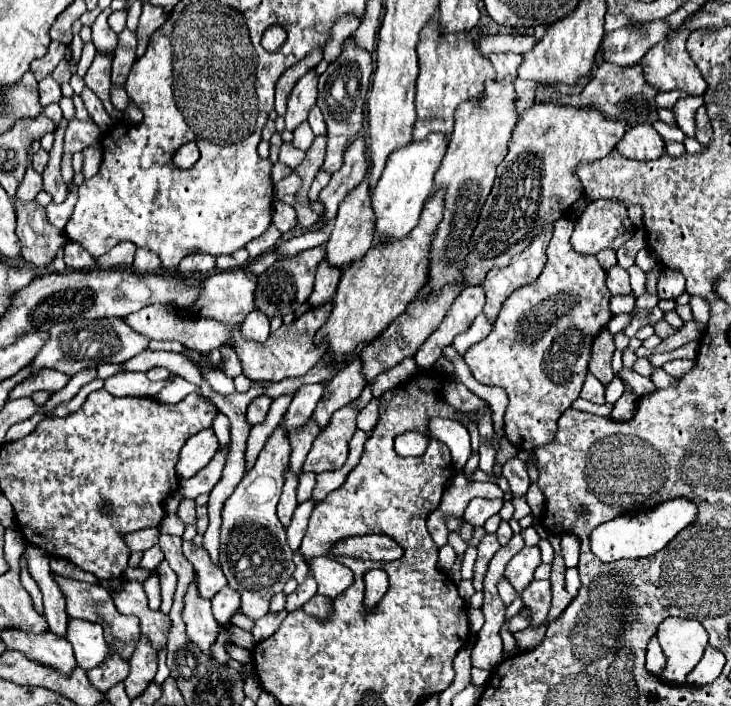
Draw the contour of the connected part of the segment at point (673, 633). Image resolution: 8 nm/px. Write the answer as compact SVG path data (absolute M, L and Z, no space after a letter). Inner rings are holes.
M666 617L660 623L656 637L666 655L666 667L658 677L670 685L682 685L686 675L704 655L708 645L706 629L692 619Z

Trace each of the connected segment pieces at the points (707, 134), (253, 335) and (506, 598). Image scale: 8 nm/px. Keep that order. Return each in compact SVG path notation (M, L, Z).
M702 105L698 111L696 111L696 139L702 143L702 145L708 145L710 139L712 139L712 123L706 115L706 107Z
M252 311L244 319L244 323L240 327L240 335L244 339L252 339L252 341L264 343L268 339L268 335L270 335L270 321L268 321L268 317L260 315L260 311Z
M504 579L502 583L498 583L498 593L500 593L500 599L504 601L504 605L506 605L506 607L508 607L508 605L516 599L516 595L518 595L518 593L516 593L516 589L514 589L506 579Z

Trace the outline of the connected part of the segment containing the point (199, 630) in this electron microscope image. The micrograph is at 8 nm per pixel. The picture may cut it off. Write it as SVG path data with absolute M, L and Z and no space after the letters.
M194 573L192 583L184 595L184 611L182 619L186 623L188 637L206 653L210 655L210 645L218 635L218 623L210 611L210 599L204 599L198 593L198 575Z

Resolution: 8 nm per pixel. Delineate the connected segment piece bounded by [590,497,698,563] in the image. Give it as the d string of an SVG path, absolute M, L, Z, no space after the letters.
M674 497L670 501L664 501L648 511L640 511L634 515L622 515L608 523L602 523L596 527L590 535L592 541L592 553L604 563L618 561L618 559L638 559L648 557L666 547L682 529L692 525L698 517L698 507L688 497Z

